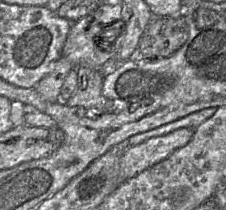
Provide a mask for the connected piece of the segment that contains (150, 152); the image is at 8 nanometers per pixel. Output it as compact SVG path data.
M180 128L166 135L127 146L119 159L119 184L166 159L193 138L194 129Z

